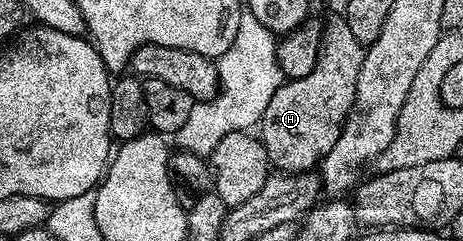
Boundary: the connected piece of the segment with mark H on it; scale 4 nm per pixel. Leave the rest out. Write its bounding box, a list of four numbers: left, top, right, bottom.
[261,16,365,174]

